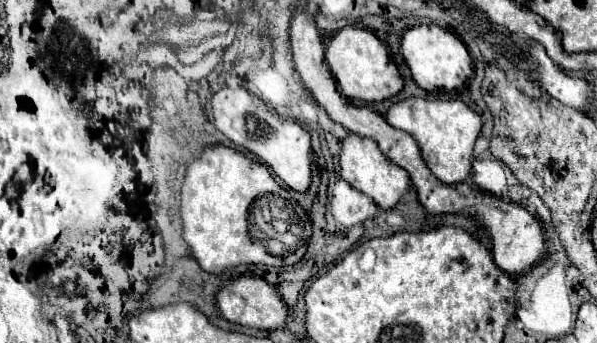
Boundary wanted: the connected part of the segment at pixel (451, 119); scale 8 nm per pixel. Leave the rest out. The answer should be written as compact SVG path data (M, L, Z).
M405 98L393 104L387 110L387 124L411 134L423 156L425 164L431 172L445 184L463 182L471 170L471 156L475 140L481 132L481 118L479 114L471 112L467 104L461 100L441 100L441 98Z

